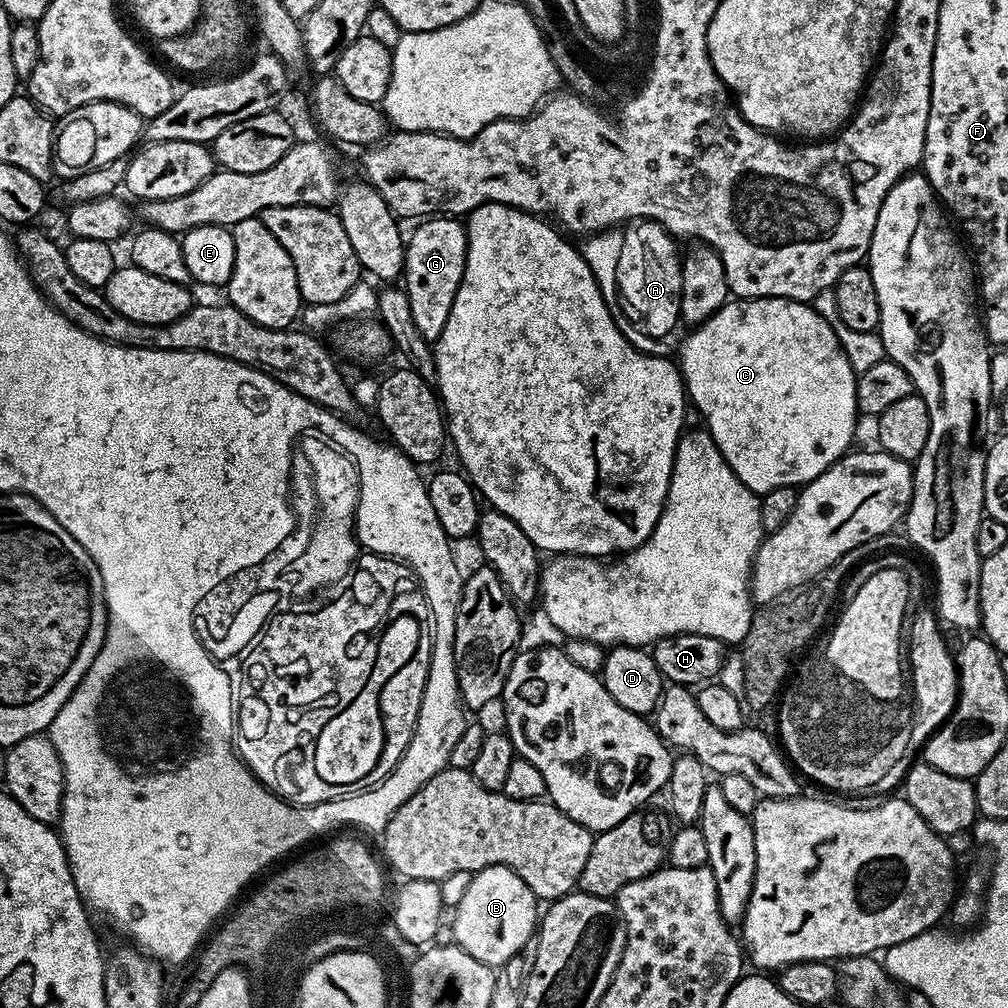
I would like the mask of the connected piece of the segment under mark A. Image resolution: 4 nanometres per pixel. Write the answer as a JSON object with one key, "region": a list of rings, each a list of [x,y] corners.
{"region":[[[639,221],[629,228],[624,232],[621,257],[618,258],[620,297],[635,314],[636,328],[663,339],[680,322],[682,252],[678,250],[675,237],[656,221]]]}

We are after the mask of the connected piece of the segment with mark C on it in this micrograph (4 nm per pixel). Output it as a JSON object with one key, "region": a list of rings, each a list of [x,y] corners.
{"region":[[[743,298],[729,299],[706,322],[695,325],[692,332],[680,344],[680,360],[678,367],[681,376],[684,377],[686,396],[689,401],[696,403],[698,411],[704,415],[706,431],[712,435],[718,450],[726,458],[730,470],[738,474],[738,478],[751,492],[763,494],[774,490],[778,486],[803,486],[818,478],[835,464],[841,456],[845,455],[853,447],[852,439],[856,436],[856,420],[858,421],[858,409],[856,406],[856,378],[857,369],[850,366],[844,353],[844,347],[836,337],[833,321],[822,318],[816,313],[811,303],[803,300],[787,300],[786,298],[758,298],[757,300],[745,300]]]}

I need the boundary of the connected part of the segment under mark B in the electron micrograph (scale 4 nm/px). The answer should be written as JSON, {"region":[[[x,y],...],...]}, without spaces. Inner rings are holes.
{"region":[[[490,865],[473,875],[462,902],[454,909],[450,923],[456,935],[455,943],[478,962],[499,966],[526,946],[538,928],[537,896],[519,874],[506,865]]]}

